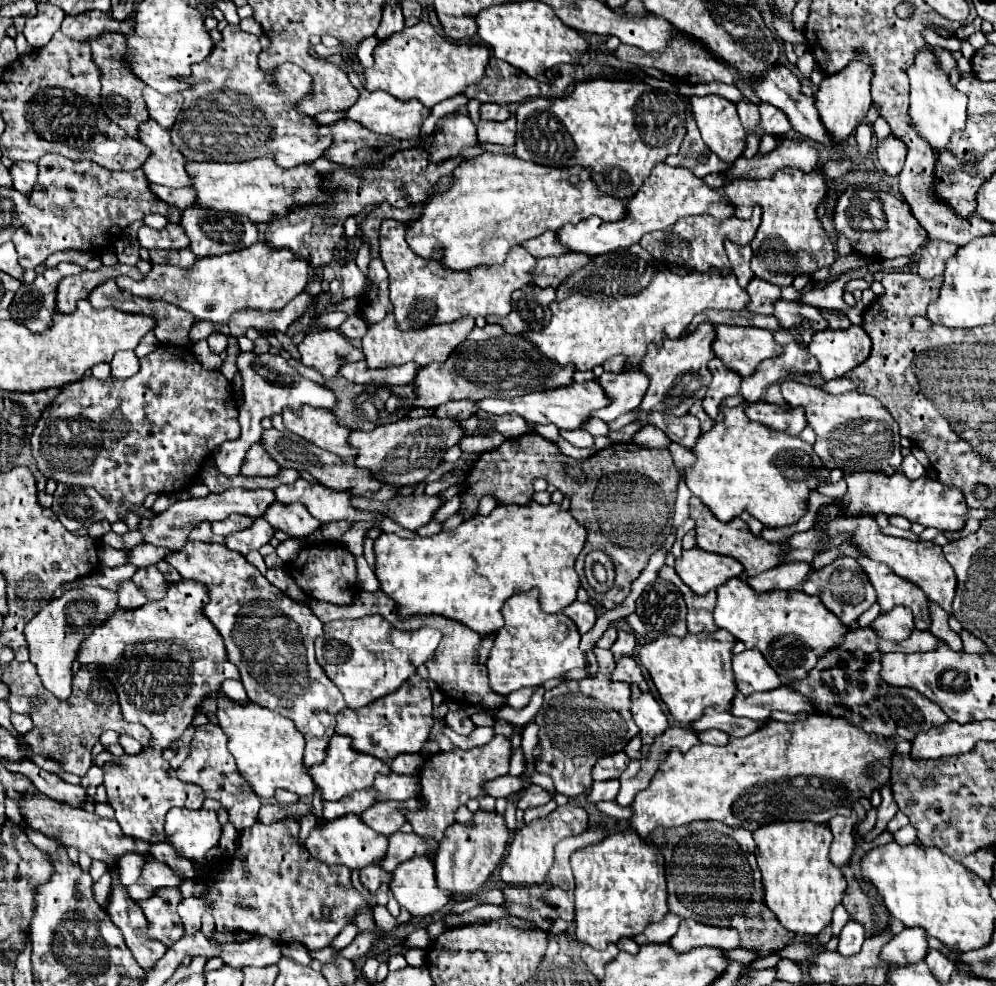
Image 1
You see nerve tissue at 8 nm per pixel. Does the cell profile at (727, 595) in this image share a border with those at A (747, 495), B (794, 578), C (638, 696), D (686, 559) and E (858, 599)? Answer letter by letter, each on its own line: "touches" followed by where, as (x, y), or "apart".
A: apart
B: touches (766, 591)
C: apart
D: touches (728, 579)
E: touches (826, 607)

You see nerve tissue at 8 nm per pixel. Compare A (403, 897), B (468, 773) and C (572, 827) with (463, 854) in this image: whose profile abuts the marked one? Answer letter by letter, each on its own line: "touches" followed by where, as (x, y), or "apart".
A: touches (437, 880)
B: touches (445, 830)
C: touches (504, 853)

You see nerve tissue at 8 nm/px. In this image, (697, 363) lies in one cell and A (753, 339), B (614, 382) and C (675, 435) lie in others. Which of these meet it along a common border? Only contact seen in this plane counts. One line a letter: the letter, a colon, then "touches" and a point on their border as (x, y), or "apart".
A: touches (713, 341)
B: touches (648, 385)
C: touches (668, 413)

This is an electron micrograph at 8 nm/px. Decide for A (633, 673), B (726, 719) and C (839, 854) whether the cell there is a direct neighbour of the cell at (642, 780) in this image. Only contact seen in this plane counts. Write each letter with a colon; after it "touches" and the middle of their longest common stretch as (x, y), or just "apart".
A: apart
B: apart
C: apart

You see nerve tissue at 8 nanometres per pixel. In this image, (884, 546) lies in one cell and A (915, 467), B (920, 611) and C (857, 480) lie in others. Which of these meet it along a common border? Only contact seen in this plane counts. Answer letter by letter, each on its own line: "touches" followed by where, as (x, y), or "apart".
A: apart
B: touches (903, 577)
C: touches (861, 514)

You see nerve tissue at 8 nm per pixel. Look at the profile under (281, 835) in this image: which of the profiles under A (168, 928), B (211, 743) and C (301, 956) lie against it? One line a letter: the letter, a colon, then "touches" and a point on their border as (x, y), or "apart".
A: touches (179, 916)
B: touches (248, 827)
C: touches (297, 941)

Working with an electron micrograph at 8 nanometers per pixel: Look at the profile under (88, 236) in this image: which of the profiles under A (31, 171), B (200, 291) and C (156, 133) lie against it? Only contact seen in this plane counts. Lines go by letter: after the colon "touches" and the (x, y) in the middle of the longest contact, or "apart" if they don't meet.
A: touches (37, 178)
B: apart
C: touches (146, 175)

